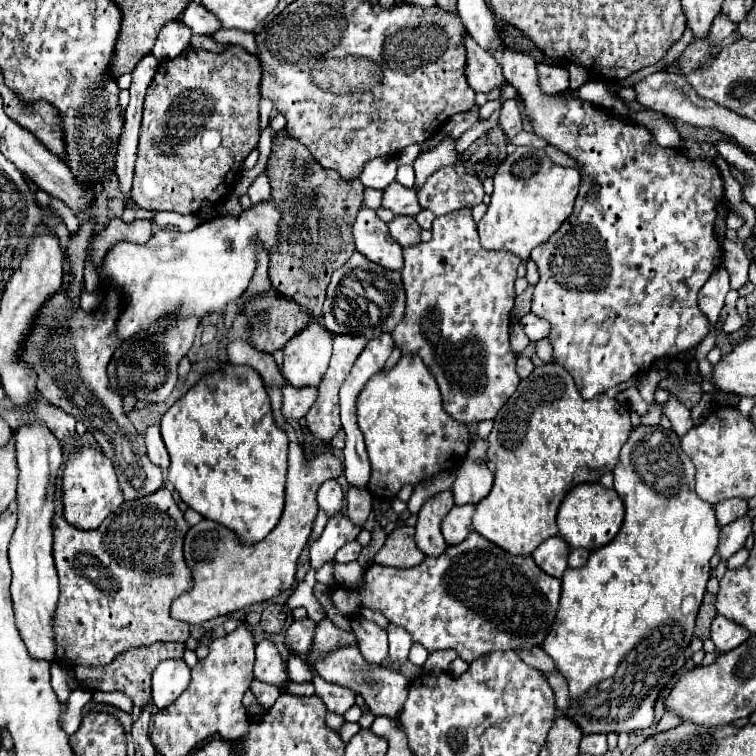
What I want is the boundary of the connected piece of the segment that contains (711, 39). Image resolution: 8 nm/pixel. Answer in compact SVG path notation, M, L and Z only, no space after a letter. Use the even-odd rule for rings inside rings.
M718 15L718 17L714 19L714 27L712 27L710 33L708 33L708 43L710 43L710 47L712 47L712 49L718 47L720 41L724 41L726 37L730 37L734 29L736 29L736 27L732 27L732 25L728 23L726 15Z

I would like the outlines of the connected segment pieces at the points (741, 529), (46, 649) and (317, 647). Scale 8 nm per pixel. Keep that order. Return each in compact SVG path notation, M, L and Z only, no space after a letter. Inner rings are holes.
M750 517L736 519L730 525L720 529L720 541L718 541L720 561L730 559L738 549L744 547L744 541L750 535L750 529L752 529L752 519Z
M20 423L14 429L18 461L18 527L10 541L12 601L16 625L32 659L54 659L52 615L58 603L58 575L52 559L52 519L56 515L56 477L62 467L62 447L56 435L42 423Z
M324 617L318 625L316 625L316 633L314 633L314 643L312 649L308 651L308 663L316 663L318 659L326 657L328 653L336 651L342 645L356 645L356 637L354 633L346 633L342 629L338 629L328 617Z

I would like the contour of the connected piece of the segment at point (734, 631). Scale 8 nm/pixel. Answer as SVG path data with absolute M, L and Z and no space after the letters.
M720 615L712 621L710 631L712 631L712 641L720 653L732 651L734 647L742 645L750 637L750 633L744 631L744 627L736 625L736 623L720 617Z

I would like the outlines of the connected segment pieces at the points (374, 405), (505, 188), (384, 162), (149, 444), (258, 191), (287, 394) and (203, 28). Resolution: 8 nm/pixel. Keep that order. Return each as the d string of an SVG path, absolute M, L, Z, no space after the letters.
M404 355L388 373L376 373L358 395L358 427L366 441L366 451L370 457L370 481L368 489L372 495L380 499L394 499L404 485L418 485L420 481L432 477L434 473L442 473L452 469L454 461L462 461L470 447L470 431L468 425L456 421L450 413L446 413L442 395L430 371L424 367L422 359L416 355Z
M518 147L508 155L494 175L494 193L486 215L478 223L480 243L484 249L506 249L520 259L528 259L530 251L544 243L560 223L570 217L578 195L580 175L576 169L566 169L552 163L538 149Z
M376 159L364 165L360 173L360 181L372 189L384 189L396 177L396 161L394 159Z
M148 427L148 431L144 433L146 437L146 449L148 449L148 457L154 465L158 465L162 471L168 471L170 467L170 455L164 447L164 441L162 441L162 435L160 435L160 429L158 427Z
M268 165L264 167L264 171L250 183L248 187L248 195L252 199L252 203L256 203L256 199L268 199L272 187L270 187L270 177L268 177Z
M286 385L282 389L282 395L284 395L284 401L282 401L282 415L286 419L294 419L294 421L300 421L302 417L306 417L308 409L316 403L318 399L318 391L312 389L312 387L302 387L302 389L296 389L292 385Z
M190 1L186 5L186 9L180 15L180 21L188 25L192 33L198 33L198 35L210 35L216 29L220 29L220 23L216 23L216 17L196 1Z

